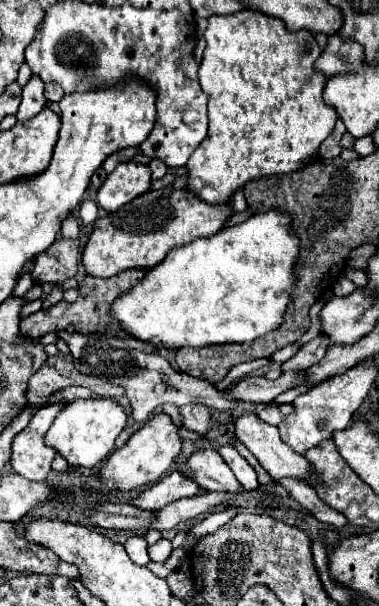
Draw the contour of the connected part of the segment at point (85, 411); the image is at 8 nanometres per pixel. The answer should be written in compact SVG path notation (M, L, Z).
M109 398L75 400L57 414L45 436L45 444L49 444L49 448L63 456L69 462L69 466L95 468L115 450L115 438L123 432L125 424L127 414L119 404L115 404Z

